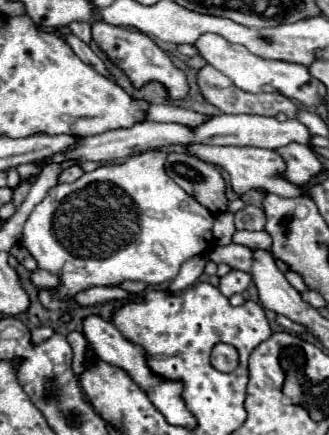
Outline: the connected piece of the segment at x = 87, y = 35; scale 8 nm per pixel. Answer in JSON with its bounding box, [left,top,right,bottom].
[70,22,92,44]

